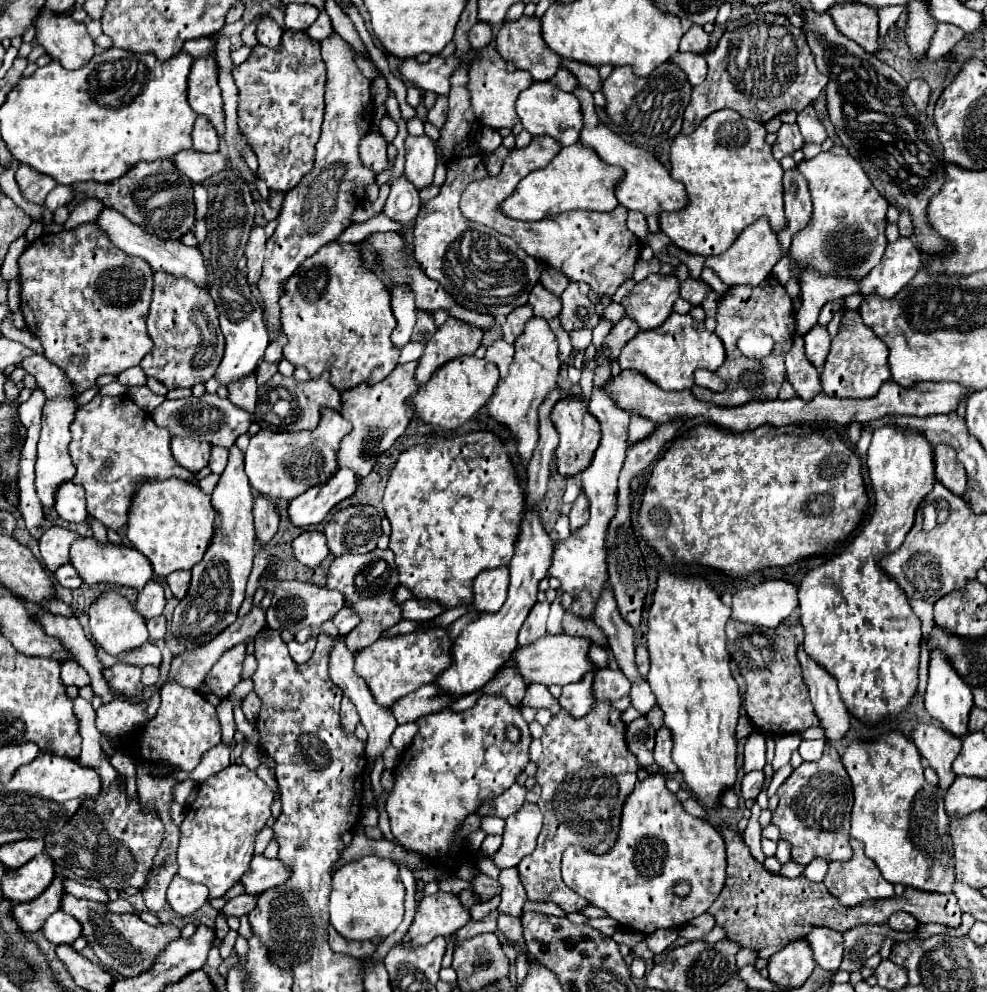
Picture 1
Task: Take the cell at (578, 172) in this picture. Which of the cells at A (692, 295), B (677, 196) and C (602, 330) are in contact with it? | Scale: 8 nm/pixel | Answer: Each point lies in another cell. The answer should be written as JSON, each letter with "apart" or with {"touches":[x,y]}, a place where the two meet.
{"A":"apart","B":{"touches":[609,164]},"C":"apart"}

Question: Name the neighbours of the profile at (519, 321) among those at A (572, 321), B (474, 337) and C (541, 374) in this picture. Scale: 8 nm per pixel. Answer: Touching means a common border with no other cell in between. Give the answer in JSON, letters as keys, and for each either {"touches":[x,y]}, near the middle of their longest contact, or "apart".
{"A":"apart","B":"apart","C":{"touches":[523,329]}}

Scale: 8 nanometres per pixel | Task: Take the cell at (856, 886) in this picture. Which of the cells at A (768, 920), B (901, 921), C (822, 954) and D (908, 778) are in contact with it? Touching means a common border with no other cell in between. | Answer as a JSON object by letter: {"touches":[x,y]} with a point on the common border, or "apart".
{"A":{"touches":[858,904]},"B":"apart","C":"apart","D":{"touches":[872,861]}}

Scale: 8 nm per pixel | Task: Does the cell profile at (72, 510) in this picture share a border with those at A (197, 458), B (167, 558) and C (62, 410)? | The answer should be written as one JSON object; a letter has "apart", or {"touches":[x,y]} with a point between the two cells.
{"A":"apart","B":"apart","C":{"touches":[58,488]}}

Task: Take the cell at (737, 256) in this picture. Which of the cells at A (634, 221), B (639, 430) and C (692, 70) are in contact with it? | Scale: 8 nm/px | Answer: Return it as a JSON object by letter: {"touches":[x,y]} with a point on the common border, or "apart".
{"A":"apart","B":"apart","C":"apart"}

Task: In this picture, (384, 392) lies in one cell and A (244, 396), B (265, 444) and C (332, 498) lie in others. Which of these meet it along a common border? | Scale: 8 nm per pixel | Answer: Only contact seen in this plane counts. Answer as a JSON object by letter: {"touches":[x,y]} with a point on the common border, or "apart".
{"A":"apart","B":{"touches":[344,436]},"C":{"touches":[352,469]}}

